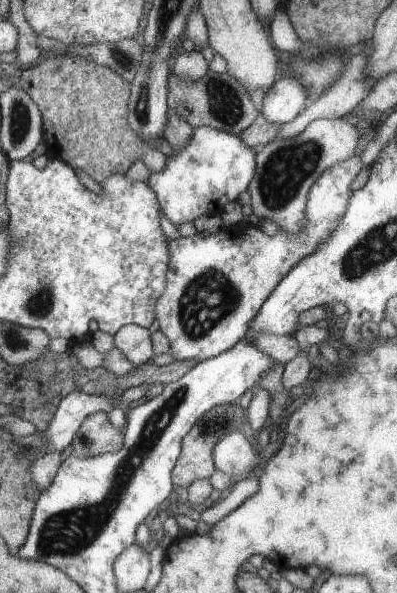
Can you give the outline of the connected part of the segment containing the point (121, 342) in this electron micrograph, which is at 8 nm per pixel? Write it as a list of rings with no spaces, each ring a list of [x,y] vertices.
[[[126,325],[113,334],[113,346],[133,364],[141,365],[153,356],[150,332],[138,325]]]

